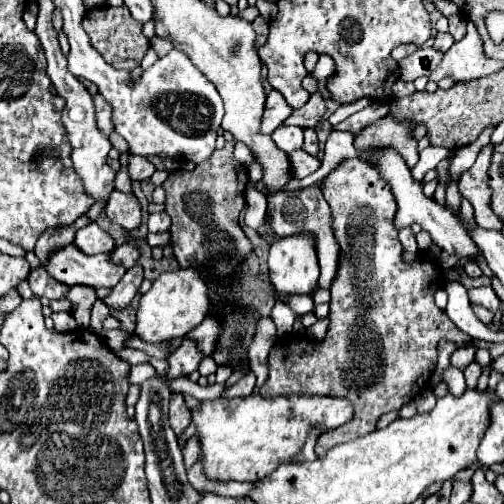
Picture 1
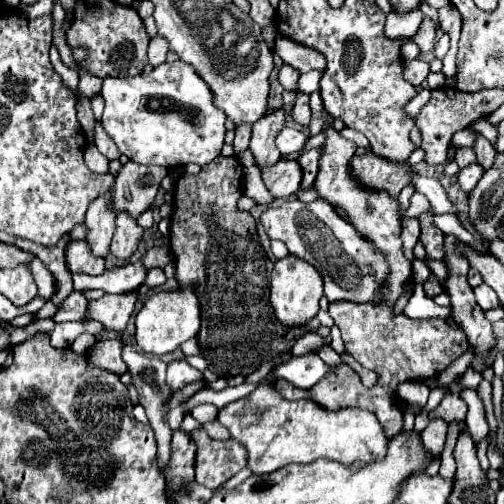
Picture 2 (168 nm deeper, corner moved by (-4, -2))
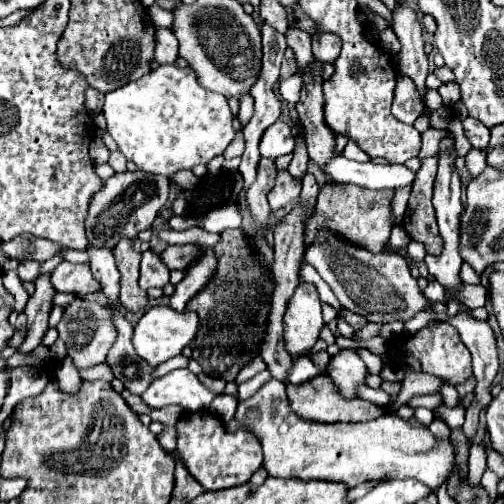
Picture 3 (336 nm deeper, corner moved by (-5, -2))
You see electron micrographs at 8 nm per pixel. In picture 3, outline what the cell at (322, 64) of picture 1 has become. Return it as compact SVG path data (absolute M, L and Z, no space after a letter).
M298 72L294 76L290 76L288 80L280 82L280 94L290 104L300 100L300 90L302 90L302 76Z

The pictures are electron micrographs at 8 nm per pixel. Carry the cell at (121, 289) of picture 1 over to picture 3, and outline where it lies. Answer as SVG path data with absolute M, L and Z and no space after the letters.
M76 298L66 310L62 320L58 322L58 334L68 346L68 356L74 360L78 368L88 368L104 362L108 350L112 348L112 342L116 340L116 326L112 326L112 314L108 306L102 306L92 300Z

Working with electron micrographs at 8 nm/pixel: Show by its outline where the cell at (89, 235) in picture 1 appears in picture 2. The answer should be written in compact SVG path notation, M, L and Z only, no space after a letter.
M71 242L65 250L65 262L69 272L73 274L91 274L99 276L105 272L105 262L103 258L91 258L91 250L87 250L87 244L81 242Z

